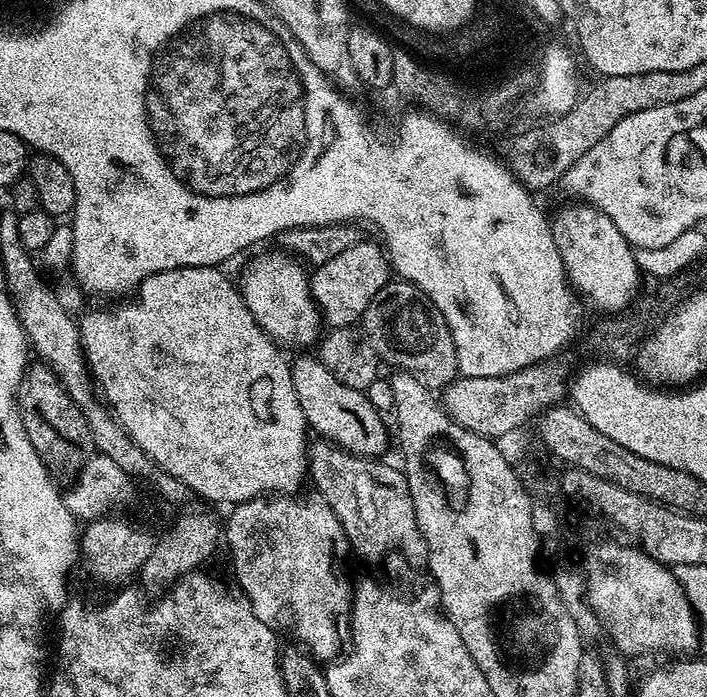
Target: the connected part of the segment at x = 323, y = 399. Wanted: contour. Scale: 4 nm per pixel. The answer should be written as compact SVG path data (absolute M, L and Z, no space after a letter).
M300 354L297 360L293 359L291 361L292 366L292 381L294 382L294 394L298 394L298 406L302 406L302 414L306 418L306 422L308 423L309 429L313 433L316 433L319 437L322 437L325 440L331 440L333 444L338 445L339 448L344 448L348 452L353 452L355 456L371 456L373 458L383 457L385 454L384 451L388 448L388 432L390 436L390 428L384 425L385 417L377 410L375 406L370 402L370 398L368 397L367 391L361 390L359 388L351 388L350 386L346 386L346 382L338 382L338 378L334 378L334 374L330 374L330 370L326 370L326 366L324 363L320 361L315 355L312 356L304 356L308 354Z

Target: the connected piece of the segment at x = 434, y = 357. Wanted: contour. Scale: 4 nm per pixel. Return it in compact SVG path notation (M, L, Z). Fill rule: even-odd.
M399 278L382 286L376 298L364 311L362 331L377 356L385 365L393 364L393 369L414 374L414 378L428 388L443 390L447 387L457 378L460 363L450 326L446 326L446 318L438 306L434 306L418 286Z

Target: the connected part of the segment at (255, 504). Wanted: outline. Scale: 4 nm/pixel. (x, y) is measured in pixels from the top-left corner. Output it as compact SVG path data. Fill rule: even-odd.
M315 490L309 491L309 493L309 496L300 496L301 494L265 494L237 504L229 511L232 513L228 516L228 524L226 520L226 527L223 529L222 536L226 541L226 548L228 544L229 554L232 555L232 568L236 571L237 580L235 583L242 589L242 595L250 602L257 618L269 624L277 633L289 632L296 639L293 641L309 652L317 662L331 662L345 651L346 629L350 624L348 615L352 611L354 584L351 579L348 581L348 576L344 573L344 564L340 561L340 556L349 555L350 545L342 522L338 522L338 514L334 514L334 510L330 510L326 498L322 498L319 492Z

